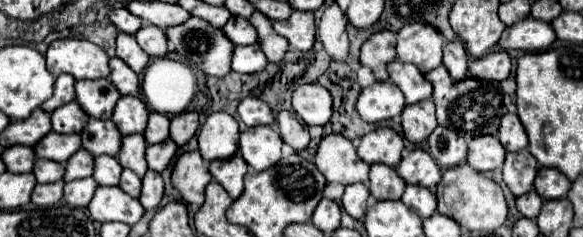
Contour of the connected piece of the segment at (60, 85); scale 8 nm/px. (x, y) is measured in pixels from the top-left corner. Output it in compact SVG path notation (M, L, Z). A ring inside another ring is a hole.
M71 74L59 76L55 82L55 94L47 102L43 102L41 108L51 114L57 106L63 106L63 104L75 100L75 88L73 86L75 86L75 78Z

